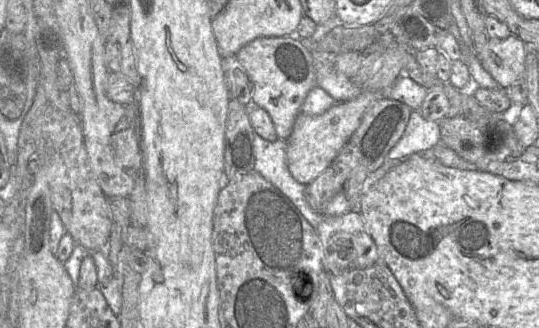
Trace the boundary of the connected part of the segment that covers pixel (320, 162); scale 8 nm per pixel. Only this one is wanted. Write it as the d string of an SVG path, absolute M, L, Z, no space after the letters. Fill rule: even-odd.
M367 89L362 91L355 98L348 101L336 101L327 111L320 115L308 115L300 112L294 122L292 132L287 141L286 162L293 178L304 185L309 184L317 178L335 159L341 149L349 141L355 130L360 125L365 111L377 100L384 97L386 92L377 92Z

